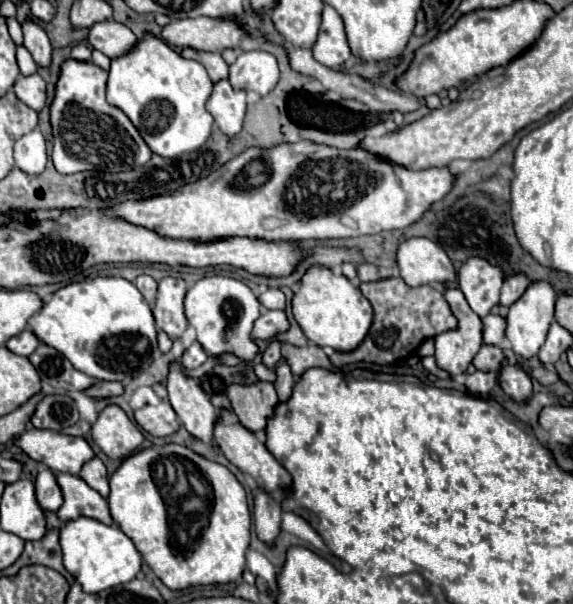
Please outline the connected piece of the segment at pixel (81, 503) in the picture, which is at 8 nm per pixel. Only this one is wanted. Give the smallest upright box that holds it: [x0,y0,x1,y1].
[58,474,116,526]

